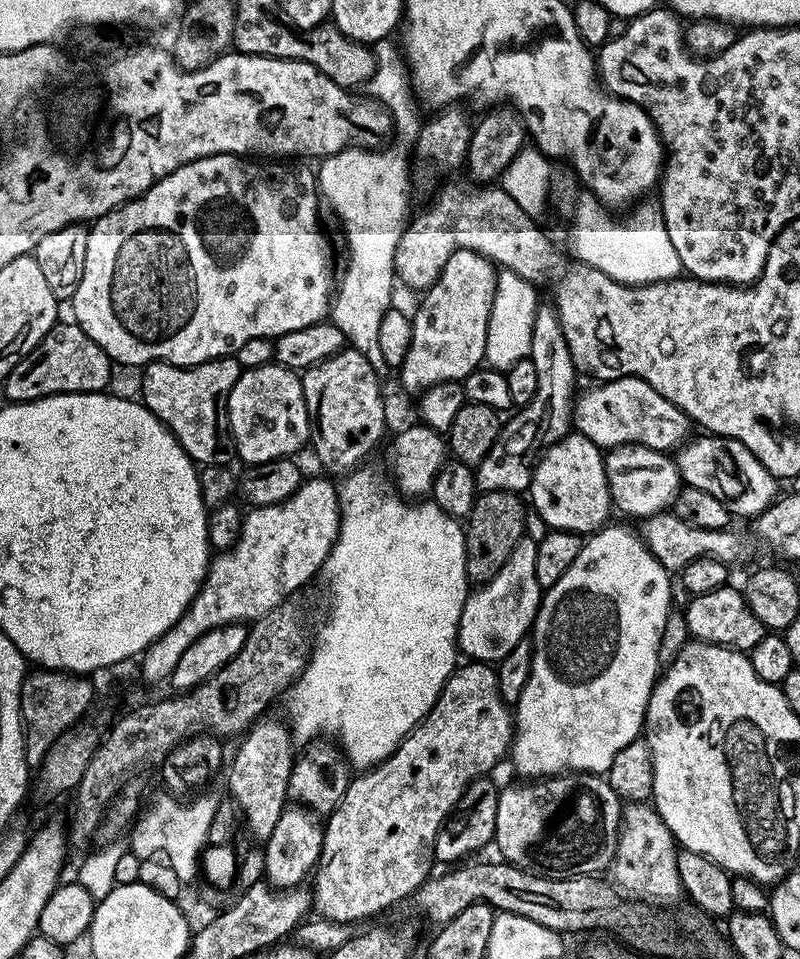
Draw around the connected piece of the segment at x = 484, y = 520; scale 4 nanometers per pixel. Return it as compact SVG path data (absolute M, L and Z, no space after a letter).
M488 491L479 493L476 502L472 507L471 514L466 518L464 553L466 554L466 572L469 583L476 586L483 586L493 580L508 560L510 554L516 549L520 540L525 537L525 516L527 507L517 493L510 491Z

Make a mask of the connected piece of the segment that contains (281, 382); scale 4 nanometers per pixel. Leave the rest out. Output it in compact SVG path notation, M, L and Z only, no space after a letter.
M269 362L264 365L260 365L257 368L245 367L241 371L238 382L234 382L234 390L230 390L230 398L228 399L228 425L232 431L232 437L236 443L236 454L237 457L242 461L245 460L245 465L251 466L254 464L265 464L271 460L283 460L285 458L295 457L297 454L296 451L300 447L307 445L310 440L310 433L308 431L308 411L306 410L306 398L304 397L304 391L300 385L301 377L297 375L293 369L283 368L281 364L275 362Z

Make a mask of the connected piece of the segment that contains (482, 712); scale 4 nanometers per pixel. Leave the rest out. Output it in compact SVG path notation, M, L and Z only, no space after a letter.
M461 663L456 671L453 672L452 677L444 683L444 689L441 690L440 697L437 698L435 706L429 710L427 716L421 720L419 726L392 751L392 755L382 763L377 764L376 767L361 771L349 779L348 789L342 798L342 802L338 802L338 806L332 812L331 816L327 817L324 824L324 845L322 846L320 862L316 865L314 875L310 880L312 908L317 917L352 926L355 925L355 920L364 920L367 916L376 916L379 912L386 911L391 904L398 903L399 900L407 901L412 893L425 880L429 879L430 873L433 871L433 869L431 870L432 864L434 865L434 857L432 855L434 838L438 834L438 830L443 826L448 813L456 807L456 804L462 798L466 786L480 776L489 775L493 771L491 768L503 756L505 759L509 755L514 731L514 712L508 703L500 697L496 668L491 663L464 663Z

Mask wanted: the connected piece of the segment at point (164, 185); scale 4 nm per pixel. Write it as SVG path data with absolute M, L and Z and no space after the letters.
M214 154L198 158L194 162L182 165L178 170L166 174L157 184L150 185L141 196L135 196L133 200L125 200L120 207L114 211L108 212L100 217L88 228L88 241L86 242L86 266L82 270L82 278L76 283L75 291L71 293L72 316L75 324L88 335L91 340L98 342L102 346L104 353L111 358L117 365L120 364L140 364L147 366L154 360L163 360L166 364L177 364L183 368L189 368L195 364L205 364L207 360L216 360L220 356L230 356L239 353L239 348L246 349L256 339L275 338L282 334L290 334L290 330L302 330L302 326L317 324L318 321L325 319L329 315L332 298L334 295L334 272L332 276L332 248L328 245L328 240L324 237L324 232L320 229L320 208L322 209L322 200L318 195L318 176L315 171L300 172L295 176L288 168L283 168L280 162L257 162L252 158L242 156L233 156L232 154Z

